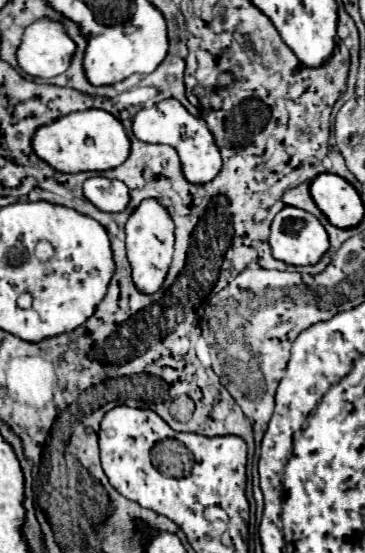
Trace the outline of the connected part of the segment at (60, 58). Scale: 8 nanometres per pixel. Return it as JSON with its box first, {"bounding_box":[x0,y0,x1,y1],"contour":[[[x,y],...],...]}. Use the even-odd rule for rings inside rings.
{"bounding_box":[18,18,76,78],"contour":[[[42,18],[26,28],[22,44],[18,48],[18,64],[22,66],[24,72],[28,72],[34,78],[52,78],[52,76],[58,76],[58,74],[68,70],[74,50],[76,50],[76,44],[66,34],[64,26],[56,20]]]}

